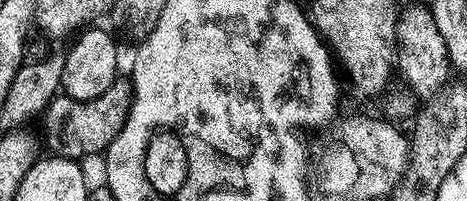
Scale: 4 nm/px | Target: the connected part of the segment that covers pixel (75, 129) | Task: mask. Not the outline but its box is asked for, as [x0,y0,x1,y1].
[43,75,132,159]

